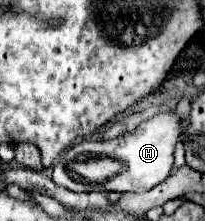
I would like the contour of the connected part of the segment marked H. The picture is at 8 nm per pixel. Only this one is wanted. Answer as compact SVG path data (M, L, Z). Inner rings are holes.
M170 111L170 113L160 113L154 119L142 123L136 131L124 133L124 135L120 135L116 139L110 139L110 141L84 139L80 143L68 147L60 155L60 159L58 159L58 163L56 163L54 171L52 171L52 181L56 185L60 185L60 187L70 189L70 191L120 191L120 193L144 193L144 191L150 191L152 187L156 187L158 183L162 183L170 175L170 171L174 167L174 145L178 143L180 133L182 133L180 117L174 111ZM102 155L120 157L124 161L124 171L114 175L112 179L104 181L104 183L88 183L84 177L80 177L74 171L76 161L86 161L90 157L102 157Z

